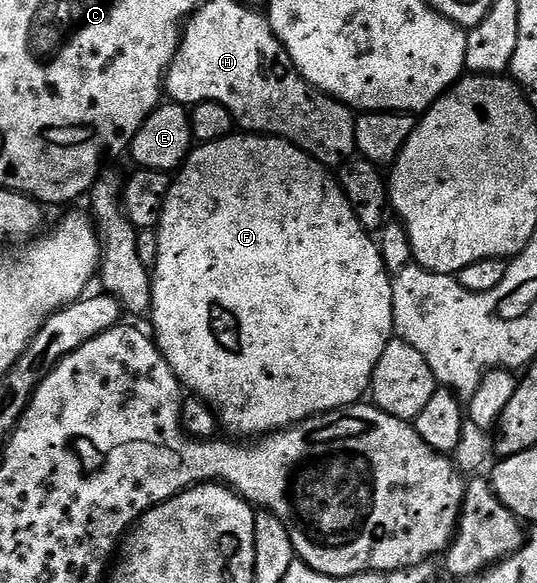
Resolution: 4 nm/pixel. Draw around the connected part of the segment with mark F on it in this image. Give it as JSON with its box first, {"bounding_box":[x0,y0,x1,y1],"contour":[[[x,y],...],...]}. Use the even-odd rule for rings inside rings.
{"bounding_box":[148,133,395,437],"contour":[[[235,133],[215,143],[195,146],[170,184],[162,219],[156,228],[159,253],[152,266],[148,322],[154,326],[152,338],[178,382],[187,392],[209,405],[219,424],[234,434],[231,436],[265,437],[295,423],[303,423],[314,415],[355,406],[361,400],[358,398],[369,392],[376,365],[391,339],[395,338],[391,272],[386,272],[386,263],[377,245],[370,240],[373,239],[371,232],[356,221],[356,213],[352,213],[352,205],[348,205],[337,178],[333,174],[326,175],[326,171],[318,160],[287,139],[265,133]]]}

